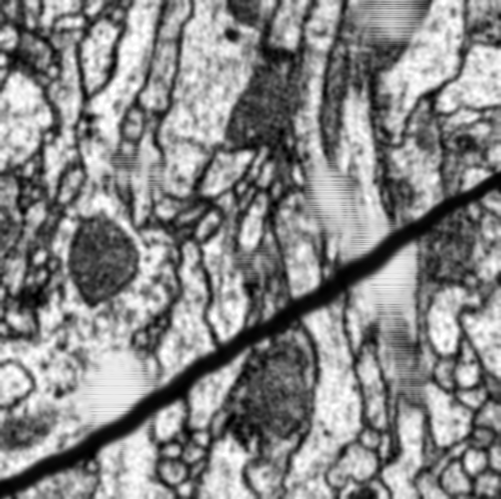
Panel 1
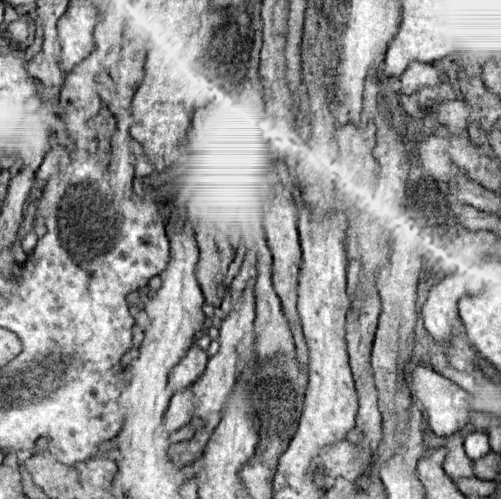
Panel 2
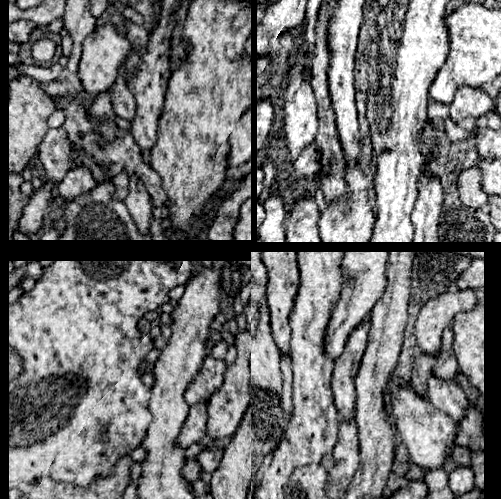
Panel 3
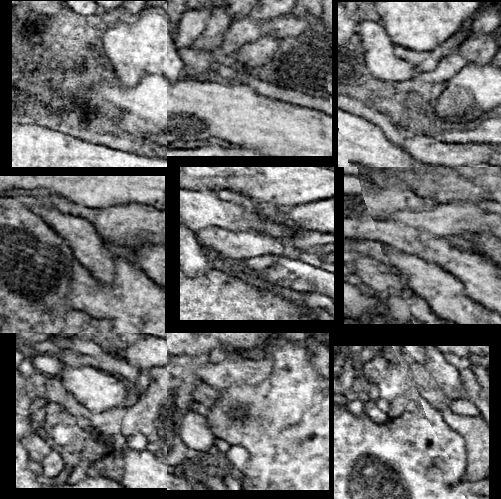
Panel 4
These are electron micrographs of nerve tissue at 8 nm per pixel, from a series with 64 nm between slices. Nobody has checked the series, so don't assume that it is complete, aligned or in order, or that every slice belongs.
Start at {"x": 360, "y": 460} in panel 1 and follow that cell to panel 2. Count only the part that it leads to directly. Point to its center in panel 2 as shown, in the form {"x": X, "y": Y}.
{"x": 340, "y": 460}

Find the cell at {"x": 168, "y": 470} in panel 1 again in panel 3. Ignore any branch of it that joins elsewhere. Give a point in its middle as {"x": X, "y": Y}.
{"x": 193, "y": 471}

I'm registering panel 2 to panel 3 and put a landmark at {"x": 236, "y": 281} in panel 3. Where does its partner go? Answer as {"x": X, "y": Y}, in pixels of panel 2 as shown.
{"x": 216, "y": 262}

